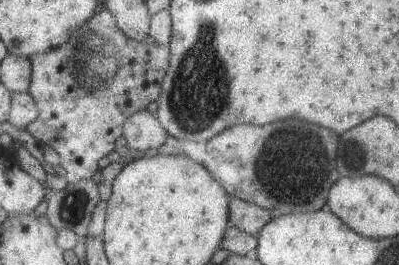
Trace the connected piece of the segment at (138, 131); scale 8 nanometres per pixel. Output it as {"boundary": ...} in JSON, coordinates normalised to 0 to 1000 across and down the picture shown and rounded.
{"boundary":[[[343,419],[318,442],[311,468],[308,513],[318,528],[323,566],[356,581],[366,562],[396,562],[414,543],[421,498],[373,419]]]}

